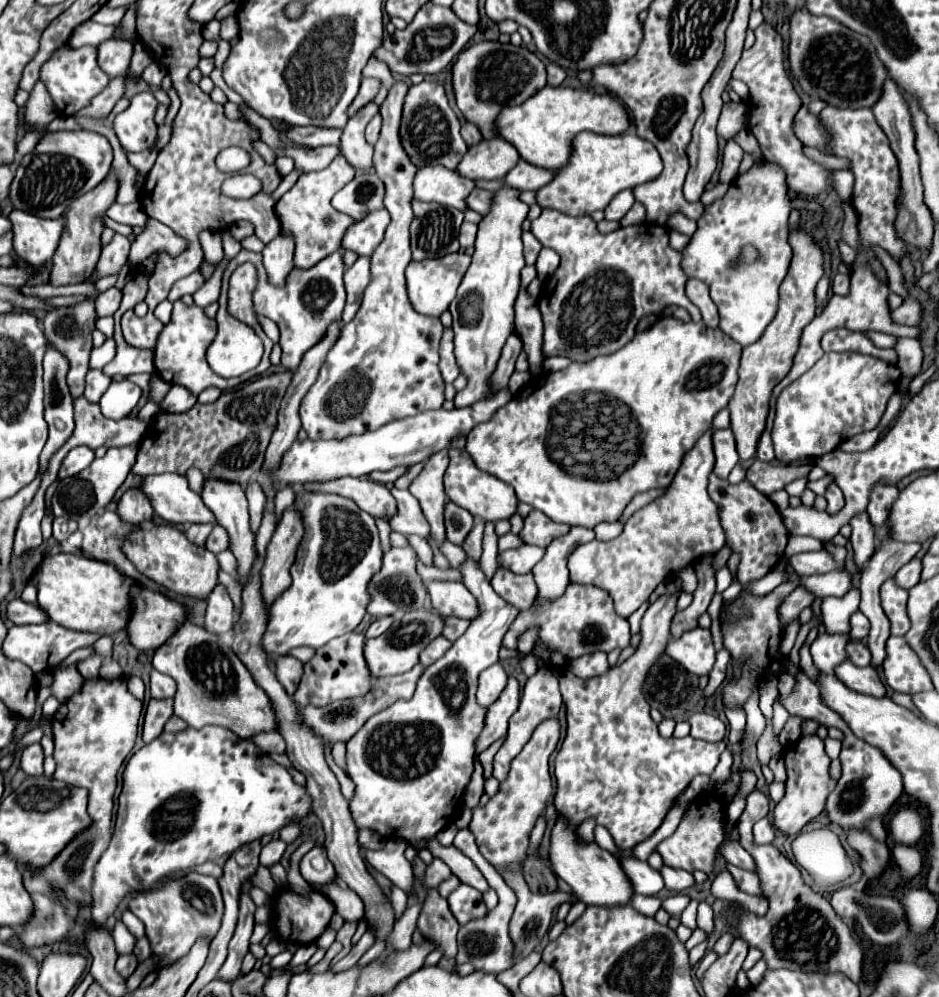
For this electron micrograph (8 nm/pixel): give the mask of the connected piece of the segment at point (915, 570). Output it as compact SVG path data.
M913 558L911 562L907 562L907 564L895 574L895 582L897 582L901 588L905 588L905 590L913 588L919 580L921 580L921 560L919 560L919 558Z

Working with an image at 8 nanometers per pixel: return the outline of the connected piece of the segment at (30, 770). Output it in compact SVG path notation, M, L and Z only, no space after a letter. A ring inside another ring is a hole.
M31 744L21 754L21 770L29 776L41 776L43 774L43 748L41 744Z

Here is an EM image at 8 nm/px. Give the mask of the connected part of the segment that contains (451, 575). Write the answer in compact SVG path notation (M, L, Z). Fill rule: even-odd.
M419 562L419 576L421 576L425 582L431 582L431 580L462 582L462 574L458 569L440 569L437 567L427 567L423 566L421 562Z

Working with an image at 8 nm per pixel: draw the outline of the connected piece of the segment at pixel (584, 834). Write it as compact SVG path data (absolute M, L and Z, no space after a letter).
M593 818L585 820L581 826L579 826L579 838L585 840L585 842L593 842L593 830L595 830L597 822L593 822Z

